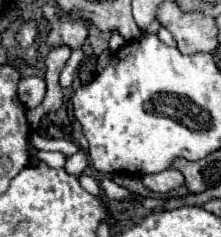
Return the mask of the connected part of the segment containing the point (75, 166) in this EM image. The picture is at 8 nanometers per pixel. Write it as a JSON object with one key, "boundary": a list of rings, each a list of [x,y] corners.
{"boundary":[[[80,149],[77,153],[67,159],[64,168],[69,174],[78,176],[84,172],[87,165],[87,154],[84,150]]]}

